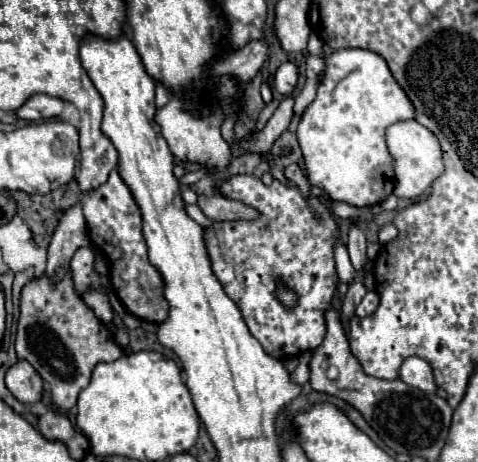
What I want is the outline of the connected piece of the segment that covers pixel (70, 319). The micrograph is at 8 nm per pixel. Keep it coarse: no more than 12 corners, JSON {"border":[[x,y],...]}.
{"border":[[71,274],[21,290],[17,356],[69,410],[125,352]]}

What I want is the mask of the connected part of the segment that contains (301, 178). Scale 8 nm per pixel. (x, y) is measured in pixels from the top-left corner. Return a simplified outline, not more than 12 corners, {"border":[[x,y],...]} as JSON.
{"border":[[299,164],[285,168],[287,178],[303,198],[311,198],[311,182]]}

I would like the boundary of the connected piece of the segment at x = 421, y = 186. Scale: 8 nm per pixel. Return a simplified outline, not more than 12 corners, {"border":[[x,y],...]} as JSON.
{"border":[[417,120],[387,128],[393,194],[419,198],[445,172],[439,138]]}

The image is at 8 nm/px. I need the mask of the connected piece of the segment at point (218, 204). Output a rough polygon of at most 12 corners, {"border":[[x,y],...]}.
{"border":[[199,196],[211,220],[257,220],[259,212],[225,196]]}

